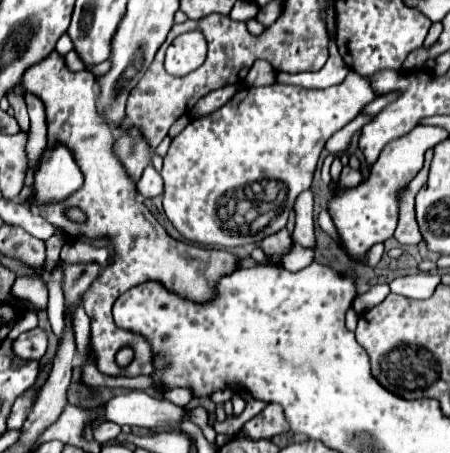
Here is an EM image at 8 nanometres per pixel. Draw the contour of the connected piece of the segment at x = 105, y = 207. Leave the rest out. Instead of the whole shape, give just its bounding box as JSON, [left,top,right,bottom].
[21,50,237,376]

